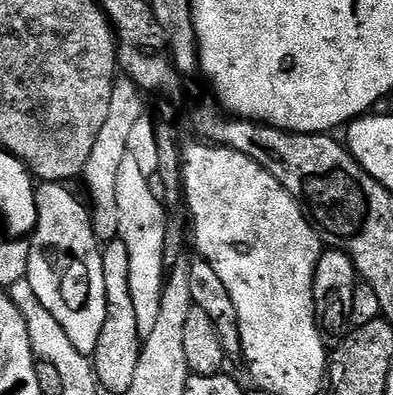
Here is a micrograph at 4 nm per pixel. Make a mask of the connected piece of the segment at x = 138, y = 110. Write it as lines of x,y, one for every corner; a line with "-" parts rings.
117,78
114,93
110,97
110,114
106,117
106,122
102,125
102,130
94,143
93,152
90,153
90,158
84,166
82,181
86,183
92,195
92,227
95,229
96,238
102,243
117,238
120,233
121,222
117,199
118,170
124,156
128,155
128,138
133,126
138,119
146,115
143,98
145,99
145,96
140,88
131,79

